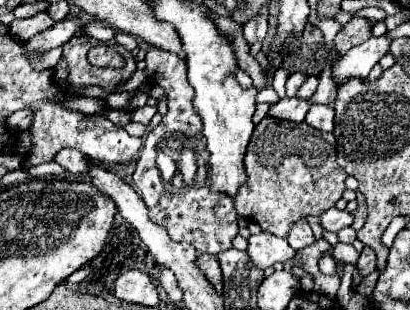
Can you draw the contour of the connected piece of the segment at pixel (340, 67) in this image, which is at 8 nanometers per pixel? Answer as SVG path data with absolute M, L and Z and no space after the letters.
M371 37L369 41L349 49L345 55L339 55L333 63L333 83L339 89L349 79L365 81L373 65L389 51L391 41L385 37Z

